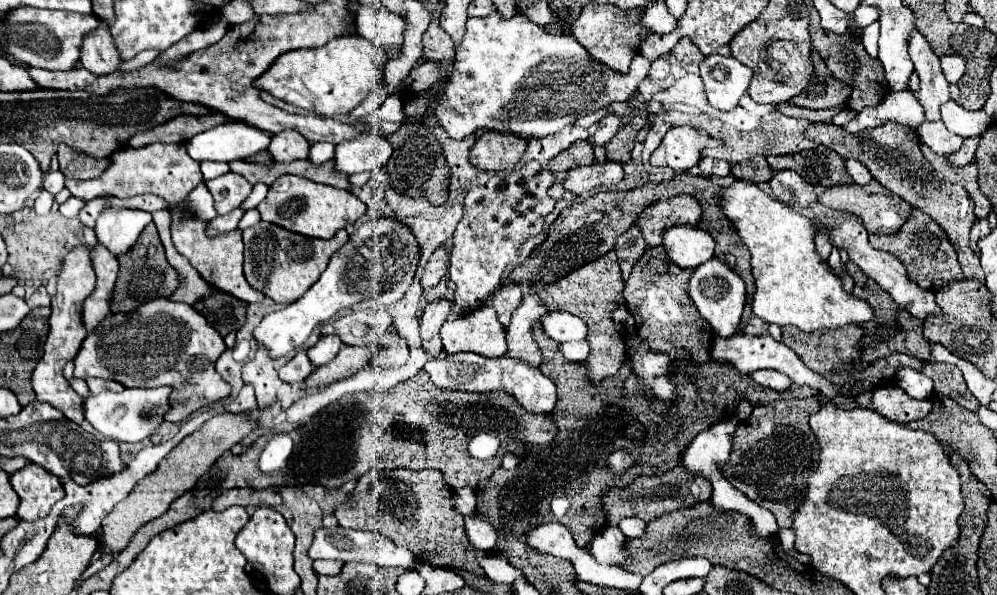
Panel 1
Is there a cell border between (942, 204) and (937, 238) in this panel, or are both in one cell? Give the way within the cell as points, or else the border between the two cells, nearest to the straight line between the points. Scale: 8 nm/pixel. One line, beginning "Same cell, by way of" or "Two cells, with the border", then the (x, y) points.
Two cells, with the border (914, 208), (926, 213), (945, 230), (951, 245), (953, 245), (957, 252), (959, 265), (966, 278)

